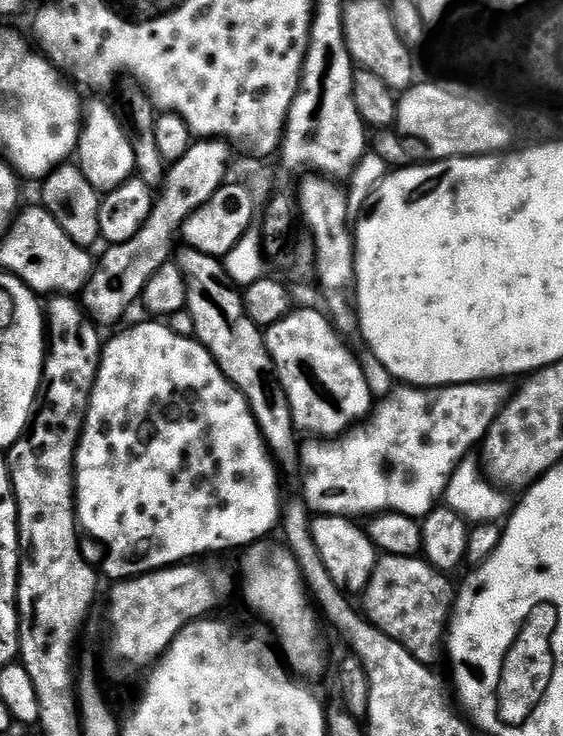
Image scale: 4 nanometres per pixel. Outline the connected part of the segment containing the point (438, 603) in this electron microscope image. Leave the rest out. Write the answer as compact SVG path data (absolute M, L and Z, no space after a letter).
M381 555L376 561L374 574L366 590L362 593L363 615L378 630L382 630L382 634L386 634L390 638L394 638L394 642L406 646L406 650L410 650L410 654L414 654L414 658L418 658L418 662L429 666L439 665L439 660L443 661L446 656L448 627L458 595L457 585L455 583L452 585L448 579L449 577L445 573L432 567L427 560L420 556Z

